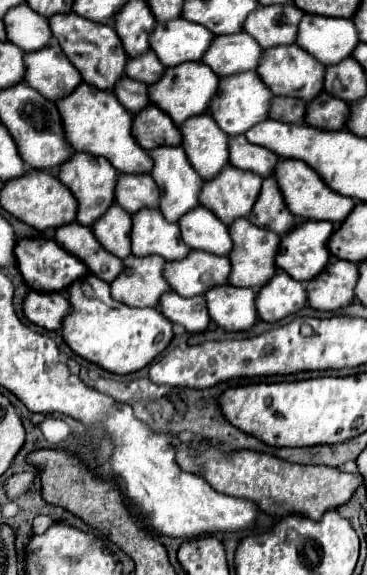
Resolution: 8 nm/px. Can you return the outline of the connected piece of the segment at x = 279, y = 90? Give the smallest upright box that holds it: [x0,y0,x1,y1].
[259,44,325,102]

